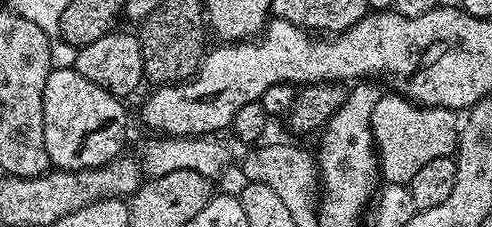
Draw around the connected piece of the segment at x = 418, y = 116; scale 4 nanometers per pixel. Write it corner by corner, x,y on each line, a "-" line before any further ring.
385,94
373,109
373,133
383,180
408,185
429,160
451,156
457,148
459,135
456,117
450,109
415,105
399,94

